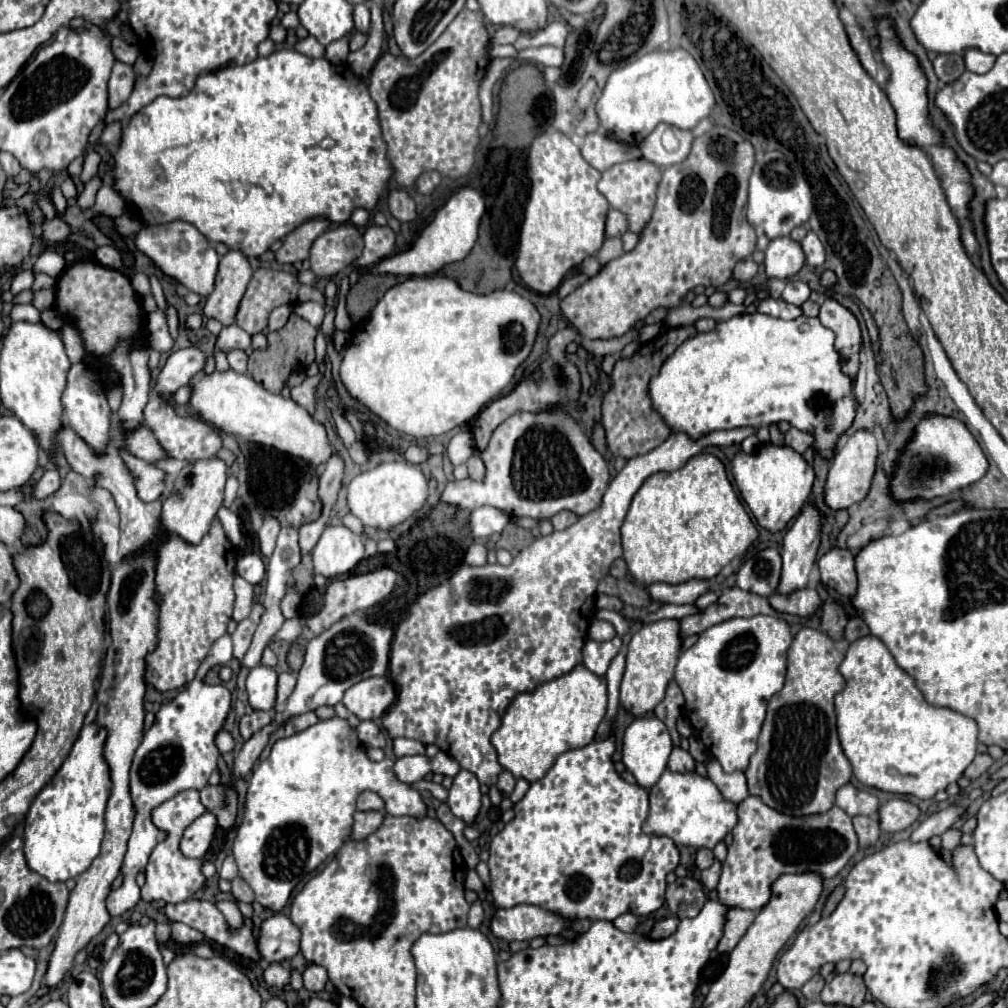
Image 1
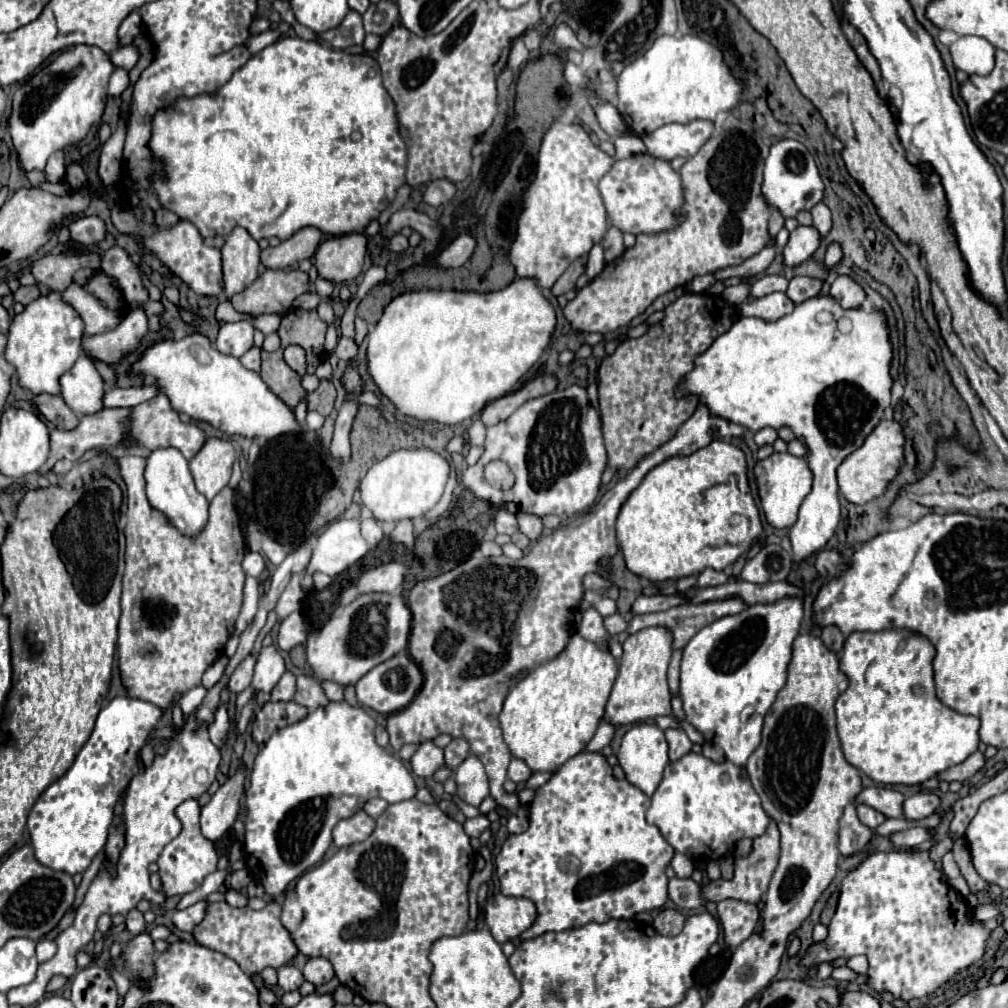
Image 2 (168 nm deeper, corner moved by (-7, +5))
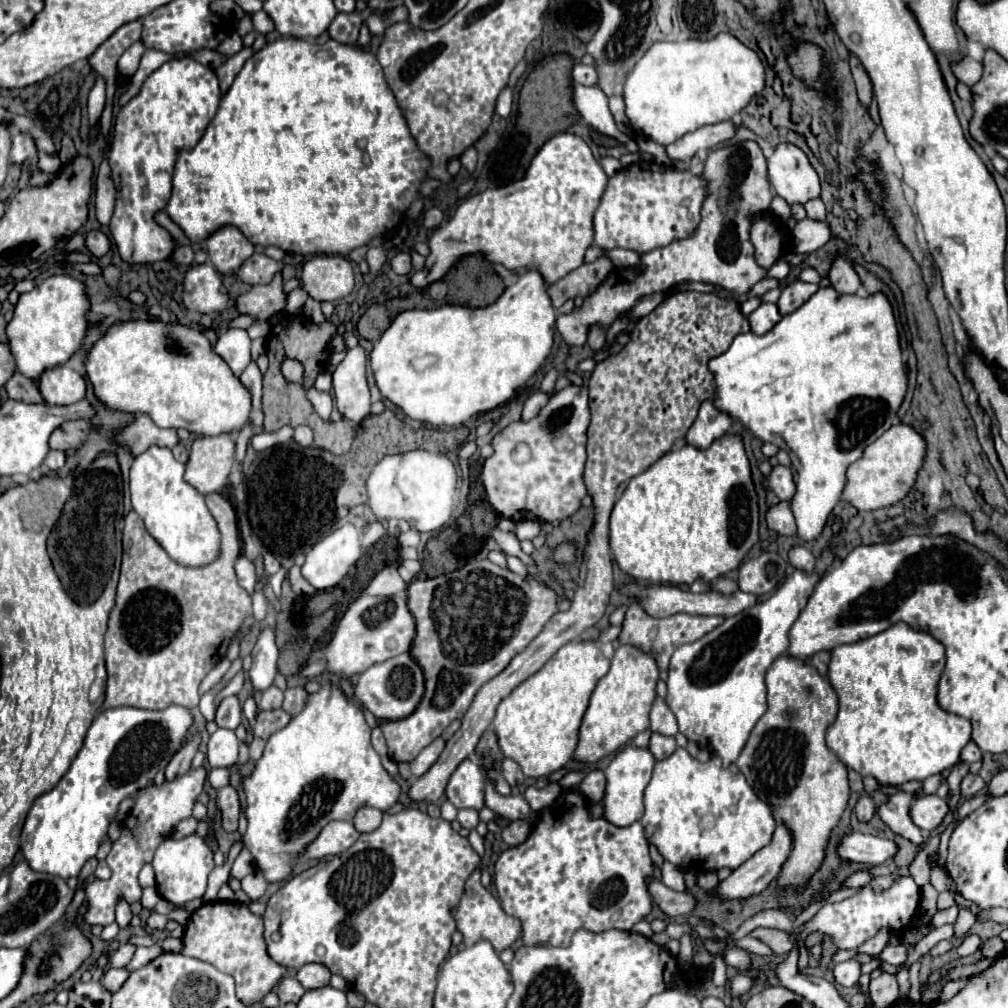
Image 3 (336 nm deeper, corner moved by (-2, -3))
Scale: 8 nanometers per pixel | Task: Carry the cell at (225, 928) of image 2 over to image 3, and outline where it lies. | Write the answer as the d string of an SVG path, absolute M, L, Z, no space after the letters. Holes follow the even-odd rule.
M207 902L193 912L185 926L183 954L205 960L217 970L231 974L235 978L237 998L247 1006L259 1002L267 992L271 992L287 970L267 952L263 940L263 918L251 914L249 908L239 902Z

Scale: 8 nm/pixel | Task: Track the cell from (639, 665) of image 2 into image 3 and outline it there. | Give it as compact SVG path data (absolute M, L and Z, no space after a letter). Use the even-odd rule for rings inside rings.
M619 646L611 660L611 670L599 680L591 696L589 708L579 728L579 744L575 750L575 758L593 764L599 758L625 746L629 740L633 740L633 736L649 728L649 712L657 698L657 682L659 668L649 652L643 652L637 646Z

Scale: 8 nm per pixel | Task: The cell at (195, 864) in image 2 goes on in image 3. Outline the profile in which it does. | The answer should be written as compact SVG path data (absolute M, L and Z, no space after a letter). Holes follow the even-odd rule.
M197 834L185 836L183 840L165 840L155 852L153 870L157 876L157 890L159 894L175 906L181 906L193 898L201 898L207 890L207 876L215 868L213 852L205 844L205 840Z

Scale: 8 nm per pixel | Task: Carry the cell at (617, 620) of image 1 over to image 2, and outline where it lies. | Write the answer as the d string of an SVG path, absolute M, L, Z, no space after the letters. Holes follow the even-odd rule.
M728 598L720 602L704 602L704 604L680 604L666 612L654 612L654 614L642 614L634 616L628 622L628 634L636 634L642 628L648 626L662 626L672 632L672 650L680 650L686 646L686 642L704 626L712 624L714 620L738 614L746 608L746 604L738 598Z

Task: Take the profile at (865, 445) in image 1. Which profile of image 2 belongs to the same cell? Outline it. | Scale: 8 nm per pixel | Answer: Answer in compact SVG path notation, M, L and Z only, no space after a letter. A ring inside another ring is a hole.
M882 420L864 444L854 450L838 468L838 484L844 498L852 504L866 504L884 494L888 484L898 476L904 460L904 432L896 420Z

